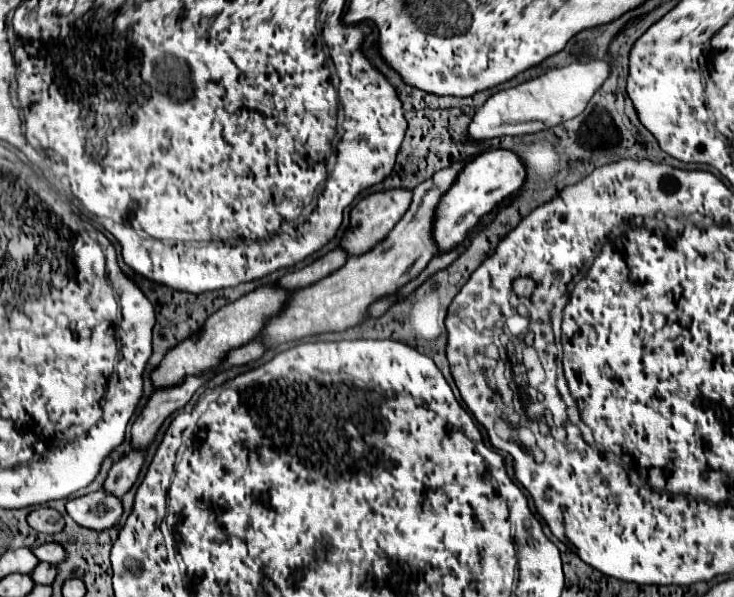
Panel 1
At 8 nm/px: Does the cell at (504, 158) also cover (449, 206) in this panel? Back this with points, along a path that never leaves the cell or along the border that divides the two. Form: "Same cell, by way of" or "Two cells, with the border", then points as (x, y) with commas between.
Same cell, by way of (480, 191)

